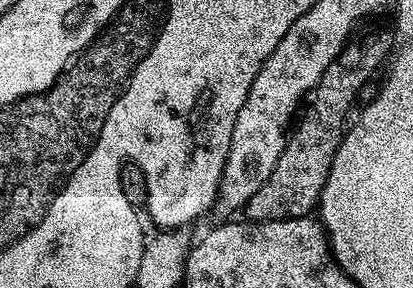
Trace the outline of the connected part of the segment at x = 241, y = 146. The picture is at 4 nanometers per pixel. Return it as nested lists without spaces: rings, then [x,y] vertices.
[[[257,101],[243,103],[243,107],[239,111],[239,119],[235,119],[235,131],[231,135],[231,147],[227,151],[227,163],[223,167],[221,186],[217,192],[215,213],[221,216],[218,218],[229,219],[236,214],[233,213],[236,209],[237,212],[244,210],[251,195],[255,195],[255,191],[259,191],[259,187],[263,187],[263,183],[267,183],[267,175],[271,175],[271,171],[275,171],[275,163],[279,163],[279,155],[283,155],[286,140],[287,138],[281,133],[257,133]]]

